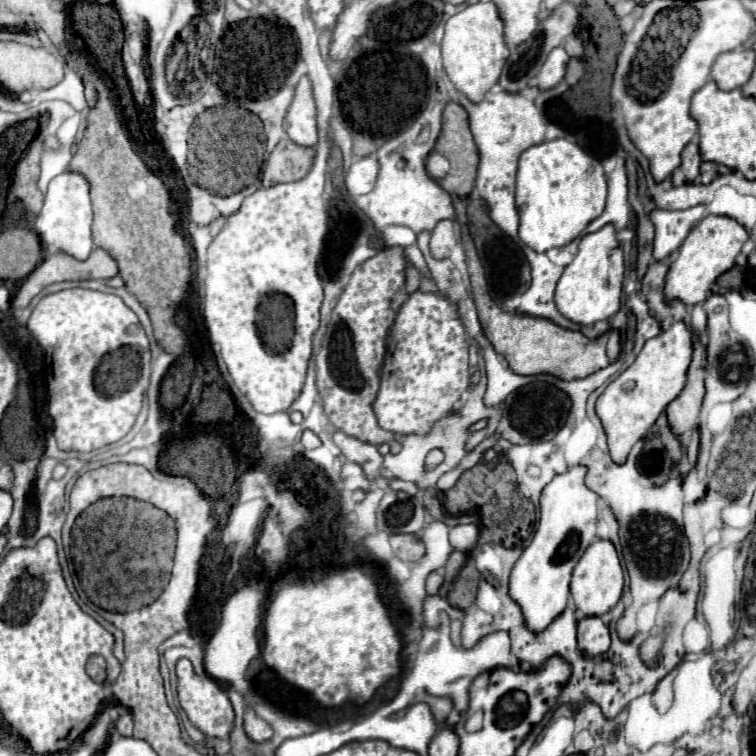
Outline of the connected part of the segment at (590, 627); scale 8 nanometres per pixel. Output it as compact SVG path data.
M584 617L578 623L578 649L586 655L602 655L610 647L608 627L600 617Z

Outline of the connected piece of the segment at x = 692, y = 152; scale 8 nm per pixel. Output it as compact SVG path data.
M692 141L682 151L682 171L688 181L698 181L700 163L702 163L702 159L700 159L700 151L698 151L698 143Z

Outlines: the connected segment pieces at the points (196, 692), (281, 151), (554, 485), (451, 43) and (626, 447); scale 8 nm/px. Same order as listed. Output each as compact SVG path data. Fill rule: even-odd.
M180 659L176 665L176 677L178 677L178 701L184 713L188 715L188 721L200 729L206 737L218 737L228 739L230 731L234 729L234 709L228 699L228 693L222 685L218 685L212 677L206 673L198 675L192 669L192 663L188 659Z
M290 139L280 141L266 163L266 169L262 173L262 185L272 187L278 183L304 179L312 167L314 155L314 147L302 147L292 143Z
M578 465L554 477L546 485L540 497L540 523L534 539L524 549L510 573L508 595L518 603L524 625L534 633L544 631L566 609L572 569L596 537L598 495L586 489L584 477L586 467Z
M488 1L464 7L446 21L446 33L442 39L442 61L448 79L464 93L472 103L480 103L486 91L498 83L500 71L508 59L508 47L504 43L504 23L498 7Z
M676 321L670 329L662 331L658 337L648 339L642 351L638 353L636 361L620 375L616 377L604 393L596 401L596 415L600 417L610 457L614 463L622 465L636 441L640 441L648 429L656 423L660 413L680 395L680 391L686 385L686 371L692 361L692 343L694 343L696 331L686 327L682 321Z

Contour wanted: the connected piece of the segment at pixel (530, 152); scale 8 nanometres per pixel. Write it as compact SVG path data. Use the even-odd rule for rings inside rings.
M554 139L526 149L518 161L516 207L520 211L520 239L544 253L574 241L606 205L606 175L598 159L568 139Z

